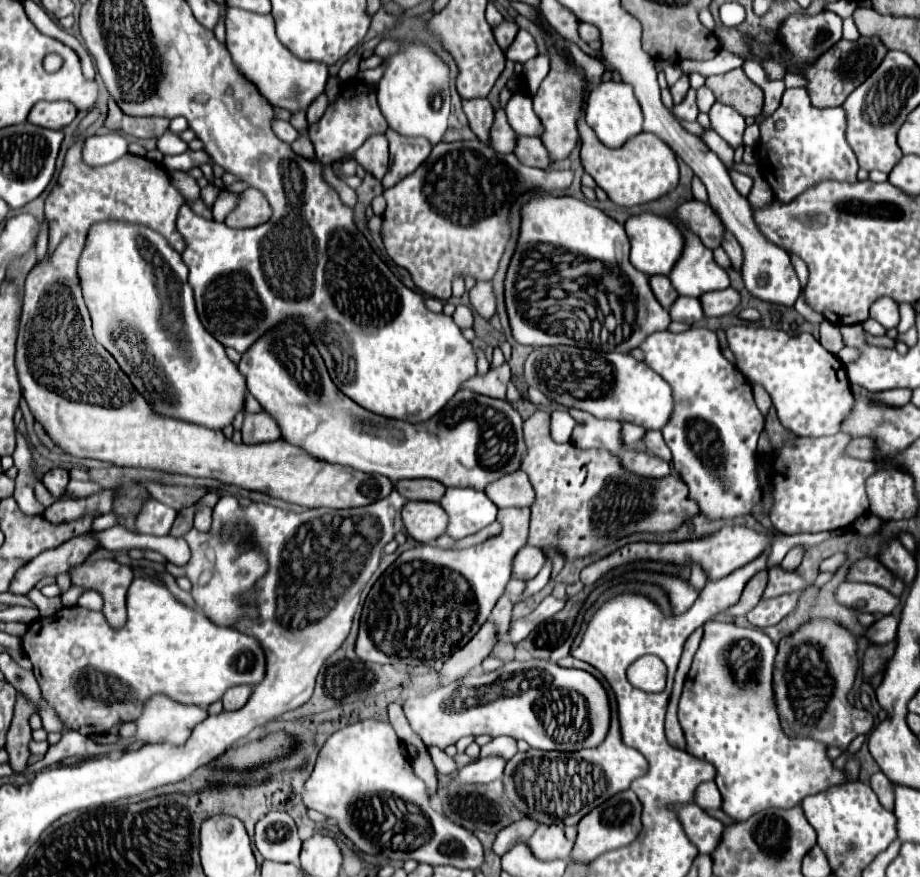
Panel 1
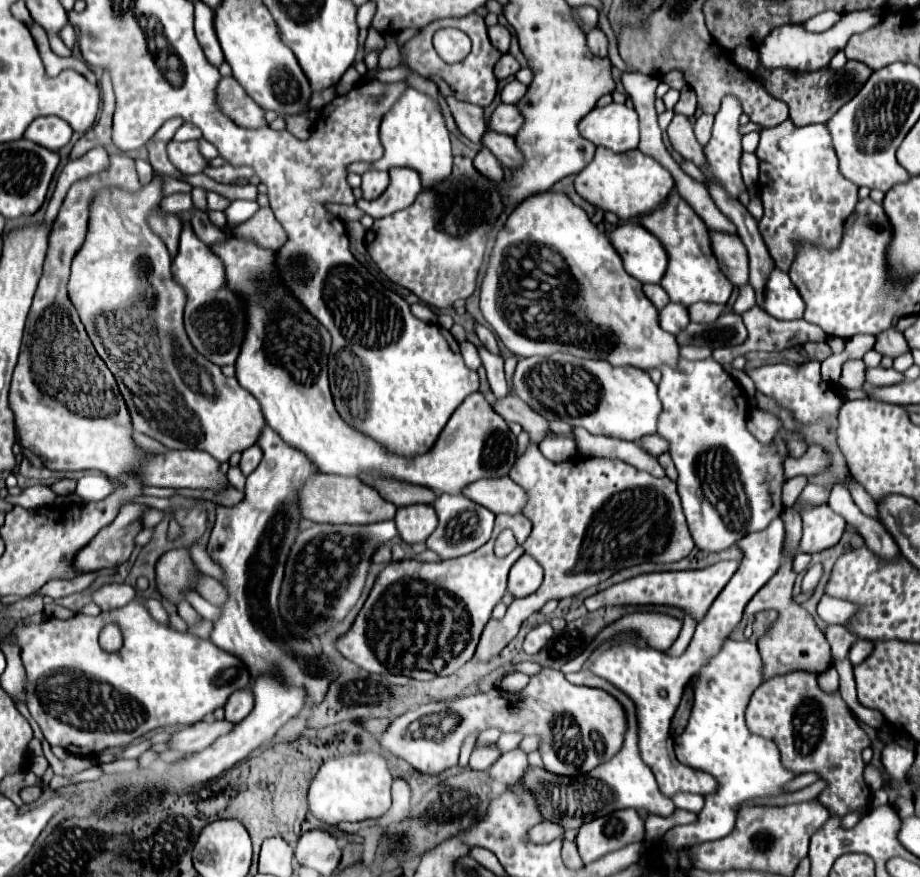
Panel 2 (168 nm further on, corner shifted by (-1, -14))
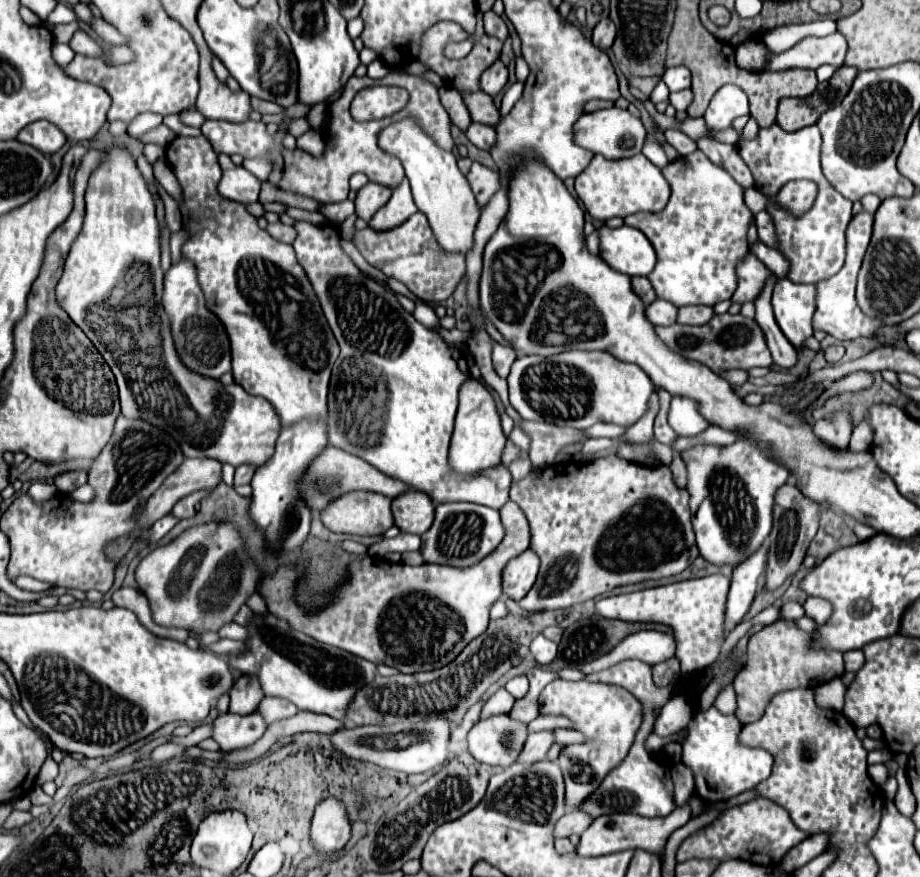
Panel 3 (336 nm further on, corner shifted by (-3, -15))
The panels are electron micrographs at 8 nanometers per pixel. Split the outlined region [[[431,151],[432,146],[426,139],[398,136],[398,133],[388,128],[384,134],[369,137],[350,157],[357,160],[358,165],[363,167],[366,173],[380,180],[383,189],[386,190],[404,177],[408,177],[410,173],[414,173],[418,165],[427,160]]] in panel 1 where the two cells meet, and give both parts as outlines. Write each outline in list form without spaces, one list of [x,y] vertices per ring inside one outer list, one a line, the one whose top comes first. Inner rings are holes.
[[[390,128],[384,134],[389,146],[390,166],[380,182],[386,190],[414,173],[418,165],[427,160],[432,146],[424,138],[398,136],[398,133],[392,132]]]
[[[385,134],[369,137],[350,157],[376,180],[386,175],[390,166],[389,146]]]

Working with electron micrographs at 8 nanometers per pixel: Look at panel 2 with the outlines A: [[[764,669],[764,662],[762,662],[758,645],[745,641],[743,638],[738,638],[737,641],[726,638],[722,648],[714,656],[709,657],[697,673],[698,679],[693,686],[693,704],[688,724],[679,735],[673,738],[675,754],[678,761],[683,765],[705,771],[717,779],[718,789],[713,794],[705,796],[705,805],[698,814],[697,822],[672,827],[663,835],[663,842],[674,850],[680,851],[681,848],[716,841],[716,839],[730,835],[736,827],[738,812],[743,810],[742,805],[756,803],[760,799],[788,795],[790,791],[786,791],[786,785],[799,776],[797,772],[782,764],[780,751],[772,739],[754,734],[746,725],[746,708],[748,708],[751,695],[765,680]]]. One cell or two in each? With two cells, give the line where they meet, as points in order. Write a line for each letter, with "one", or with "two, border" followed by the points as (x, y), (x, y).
A: one

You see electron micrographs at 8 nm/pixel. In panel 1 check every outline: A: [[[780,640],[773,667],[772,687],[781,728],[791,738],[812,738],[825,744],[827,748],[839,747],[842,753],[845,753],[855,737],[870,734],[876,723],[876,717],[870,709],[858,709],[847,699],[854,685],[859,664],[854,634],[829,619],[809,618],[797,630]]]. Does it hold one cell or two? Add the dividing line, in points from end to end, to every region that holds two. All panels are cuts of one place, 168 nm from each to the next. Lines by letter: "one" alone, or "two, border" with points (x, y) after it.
A: one

